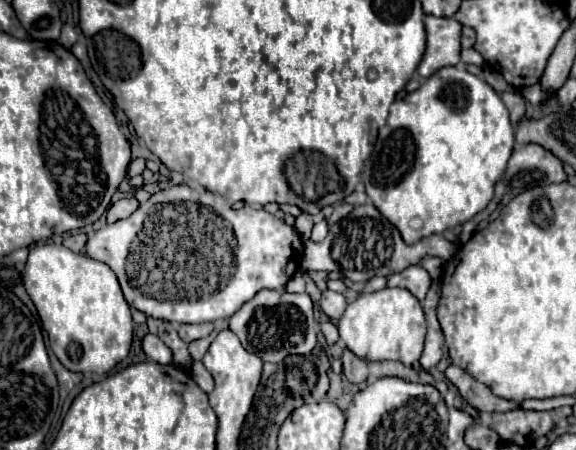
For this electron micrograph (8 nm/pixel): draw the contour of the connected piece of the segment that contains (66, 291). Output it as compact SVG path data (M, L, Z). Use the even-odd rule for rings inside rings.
M54 243L34 245L30 247L26 269L24 269L24 287L38 309L38 315L48 333L54 355L60 359L60 363L66 369L80 371L80 373L84 371L108 373L110 369L114 369L116 363L120 363L128 355L134 323L132 323L130 307L118 285L118 279L106 263L94 261L82 253L74 253L64 245L54 245Z

